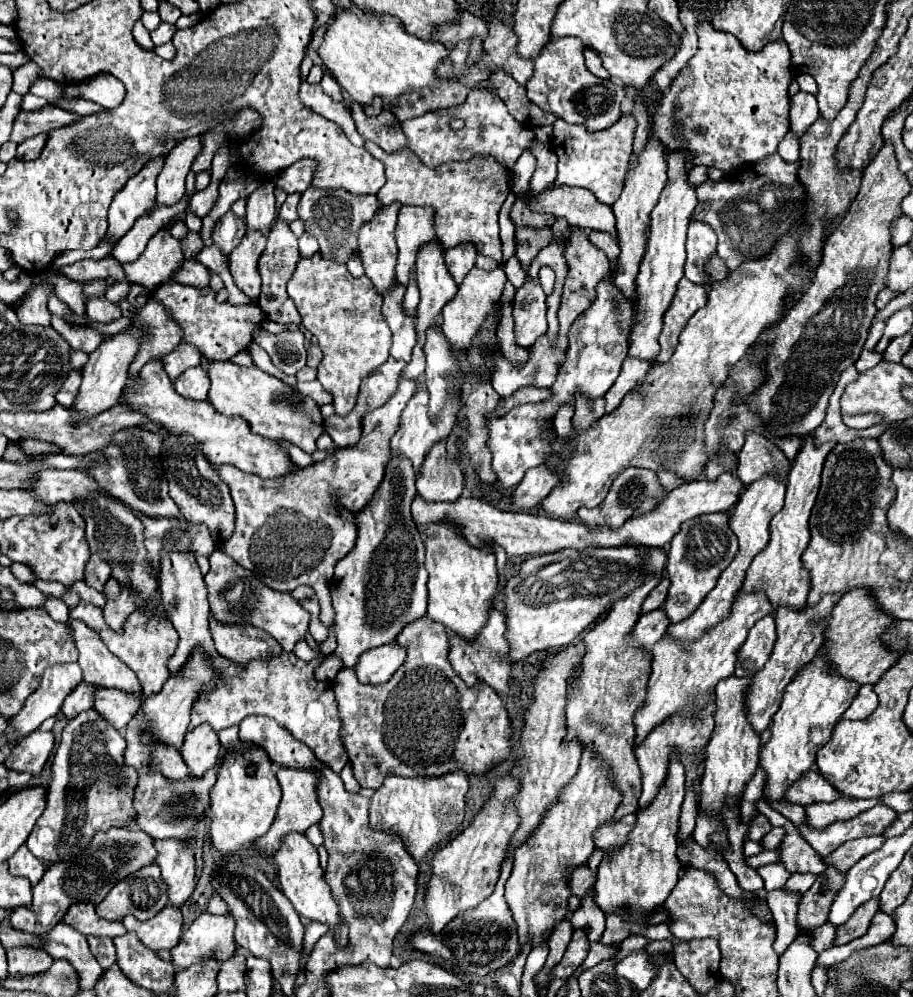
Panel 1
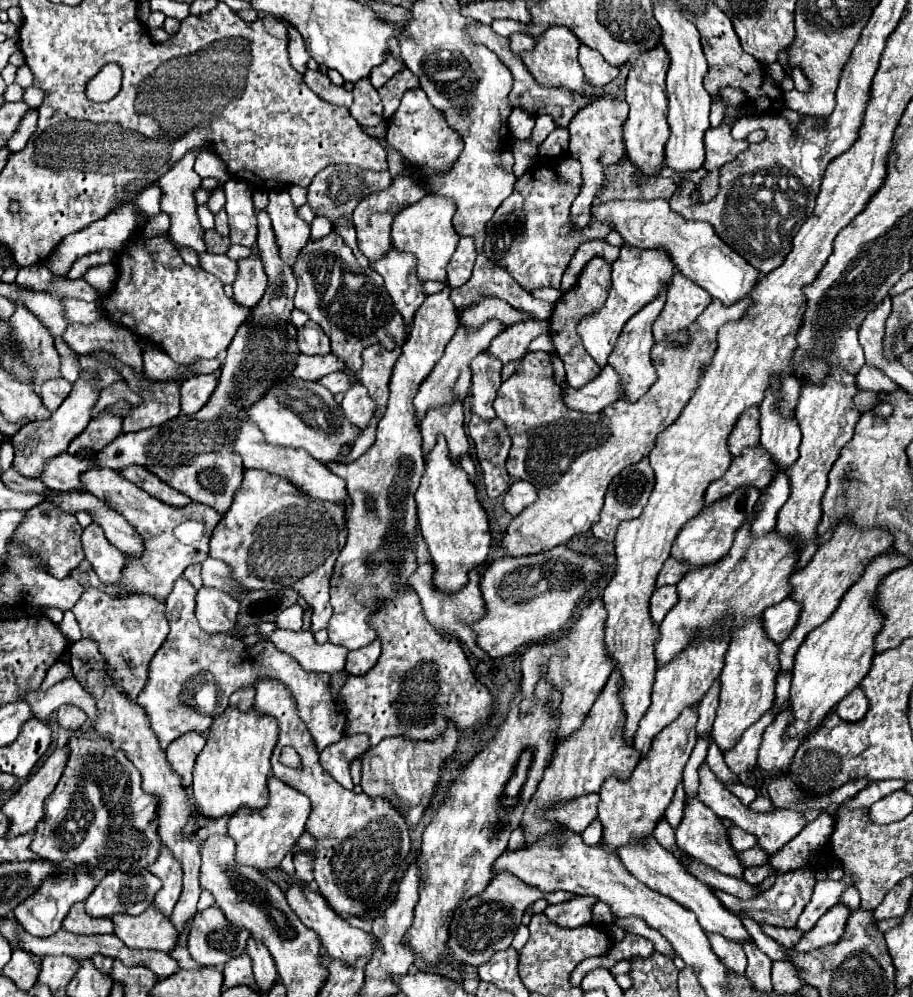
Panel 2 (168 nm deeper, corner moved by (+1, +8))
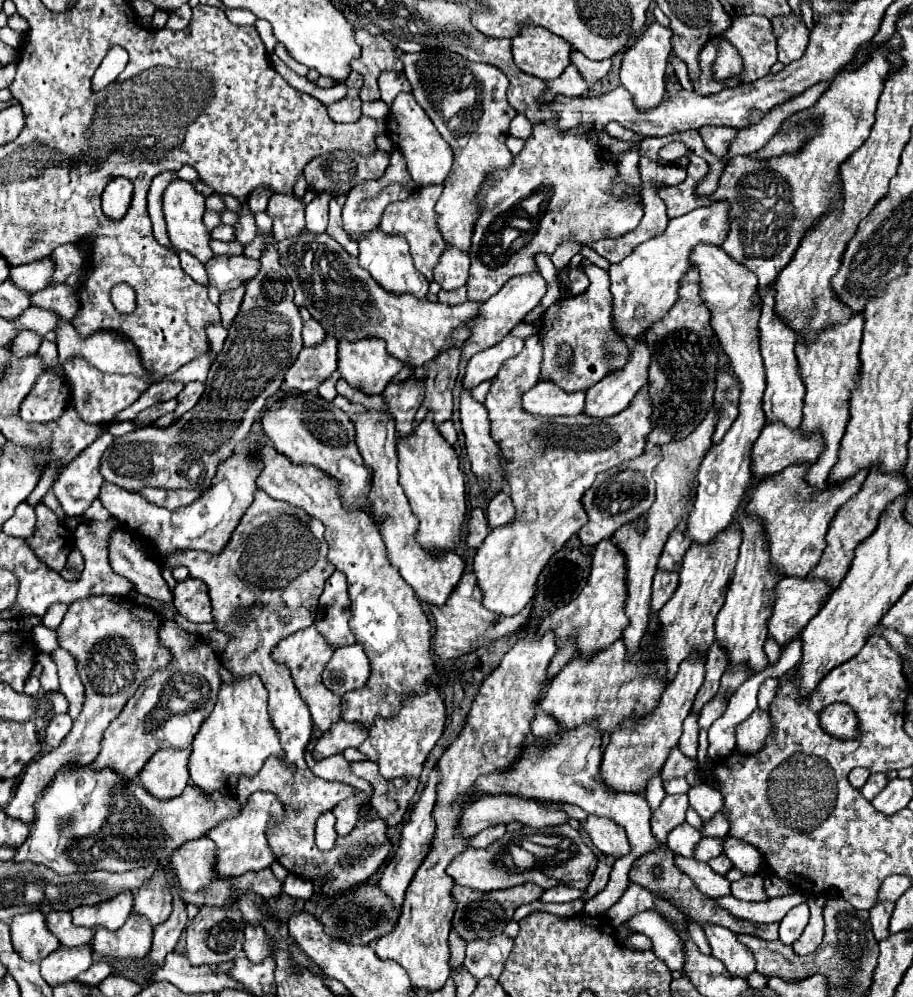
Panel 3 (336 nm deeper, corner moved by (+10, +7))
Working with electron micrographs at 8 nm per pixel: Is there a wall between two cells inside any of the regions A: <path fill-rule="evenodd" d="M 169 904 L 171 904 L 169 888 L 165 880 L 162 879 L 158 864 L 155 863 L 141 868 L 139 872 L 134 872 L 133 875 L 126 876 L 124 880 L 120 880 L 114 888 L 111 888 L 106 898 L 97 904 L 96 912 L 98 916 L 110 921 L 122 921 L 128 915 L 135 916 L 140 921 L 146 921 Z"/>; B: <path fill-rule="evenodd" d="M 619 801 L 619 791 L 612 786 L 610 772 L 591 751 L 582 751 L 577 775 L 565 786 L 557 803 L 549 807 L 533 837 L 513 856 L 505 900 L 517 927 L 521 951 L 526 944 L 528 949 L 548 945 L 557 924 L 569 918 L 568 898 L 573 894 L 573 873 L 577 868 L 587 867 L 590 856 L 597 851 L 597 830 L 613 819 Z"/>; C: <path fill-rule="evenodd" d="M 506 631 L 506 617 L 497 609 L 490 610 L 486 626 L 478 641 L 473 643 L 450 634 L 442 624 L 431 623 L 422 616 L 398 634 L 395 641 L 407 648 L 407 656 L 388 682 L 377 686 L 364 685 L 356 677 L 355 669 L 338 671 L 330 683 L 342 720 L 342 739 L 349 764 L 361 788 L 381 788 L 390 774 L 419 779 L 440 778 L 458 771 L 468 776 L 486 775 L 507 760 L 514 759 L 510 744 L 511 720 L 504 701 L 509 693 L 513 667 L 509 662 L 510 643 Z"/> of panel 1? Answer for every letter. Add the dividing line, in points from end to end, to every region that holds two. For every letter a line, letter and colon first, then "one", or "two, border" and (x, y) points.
A: one
B: one
C: two, border (450, 634), (448, 659), (461, 679), (470, 687), (478, 682), (484, 682), (503, 698)

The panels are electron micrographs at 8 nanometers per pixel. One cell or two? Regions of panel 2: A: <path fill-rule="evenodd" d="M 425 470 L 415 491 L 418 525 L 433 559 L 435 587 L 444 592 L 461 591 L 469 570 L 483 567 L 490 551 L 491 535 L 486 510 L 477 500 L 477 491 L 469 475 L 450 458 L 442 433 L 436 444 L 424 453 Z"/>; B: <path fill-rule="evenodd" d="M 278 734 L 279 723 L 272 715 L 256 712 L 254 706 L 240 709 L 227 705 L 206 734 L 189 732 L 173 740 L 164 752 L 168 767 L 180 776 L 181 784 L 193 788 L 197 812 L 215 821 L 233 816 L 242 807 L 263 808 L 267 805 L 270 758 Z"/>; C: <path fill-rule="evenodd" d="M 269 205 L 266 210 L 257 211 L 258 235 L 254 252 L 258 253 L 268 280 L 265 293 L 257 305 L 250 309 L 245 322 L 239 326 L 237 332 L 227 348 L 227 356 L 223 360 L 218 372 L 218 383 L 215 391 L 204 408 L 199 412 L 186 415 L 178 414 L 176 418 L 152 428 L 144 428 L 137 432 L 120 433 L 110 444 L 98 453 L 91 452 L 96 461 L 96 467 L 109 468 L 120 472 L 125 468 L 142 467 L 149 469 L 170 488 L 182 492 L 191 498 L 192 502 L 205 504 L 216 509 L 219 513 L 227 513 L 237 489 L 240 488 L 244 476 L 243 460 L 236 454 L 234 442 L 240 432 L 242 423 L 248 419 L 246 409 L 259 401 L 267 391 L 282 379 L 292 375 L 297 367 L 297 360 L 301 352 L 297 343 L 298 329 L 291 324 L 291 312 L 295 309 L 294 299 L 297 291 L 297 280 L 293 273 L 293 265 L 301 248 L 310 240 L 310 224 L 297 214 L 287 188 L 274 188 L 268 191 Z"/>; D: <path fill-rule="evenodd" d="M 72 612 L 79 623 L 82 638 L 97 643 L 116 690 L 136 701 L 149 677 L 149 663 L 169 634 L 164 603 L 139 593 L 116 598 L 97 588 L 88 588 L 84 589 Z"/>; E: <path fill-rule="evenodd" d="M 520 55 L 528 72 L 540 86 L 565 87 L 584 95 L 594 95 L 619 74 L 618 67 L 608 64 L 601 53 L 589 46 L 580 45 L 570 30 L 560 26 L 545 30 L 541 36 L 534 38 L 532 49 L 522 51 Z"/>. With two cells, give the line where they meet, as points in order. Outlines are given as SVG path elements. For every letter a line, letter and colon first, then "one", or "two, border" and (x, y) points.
A: one
B: two, border (205, 734), (204, 746), (193, 761), (191, 785)
C: two, border (266, 210), (274, 231), (279, 255), (291, 267)
D: one
E: two, border (580, 45), (577, 48), (577, 61), (583, 72), (584, 80), (590, 86), (597, 89)

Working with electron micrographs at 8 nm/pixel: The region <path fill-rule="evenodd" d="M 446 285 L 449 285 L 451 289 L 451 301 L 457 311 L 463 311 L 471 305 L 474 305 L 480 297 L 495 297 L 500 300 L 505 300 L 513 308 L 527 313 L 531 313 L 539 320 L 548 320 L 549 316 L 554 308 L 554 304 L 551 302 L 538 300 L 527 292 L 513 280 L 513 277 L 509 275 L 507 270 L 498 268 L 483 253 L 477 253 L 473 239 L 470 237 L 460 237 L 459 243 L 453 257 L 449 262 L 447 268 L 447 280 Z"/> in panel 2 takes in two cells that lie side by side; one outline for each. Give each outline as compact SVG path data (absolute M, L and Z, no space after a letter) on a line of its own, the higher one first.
M460 237L459 243L447 268L446 285L460 288L471 279L477 258L473 239Z
M478 253L472 276L471 279L468 280L468 283L465 283L465 285L460 288L451 289L450 295L451 301L453 301L453 305L455 305L457 311L463 311L471 307L480 297L500 298L500 300L505 300L505 302L513 306L513 308L531 313L539 320L549 321L549 316L551 316L554 308L553 303L551 304L551 302L538 300L534 298L530 292L523 290L523 288L513 280L513 277L509 275L507 270L498 268L492 264L492 262L489 262L489 259L487 259L483 253Z

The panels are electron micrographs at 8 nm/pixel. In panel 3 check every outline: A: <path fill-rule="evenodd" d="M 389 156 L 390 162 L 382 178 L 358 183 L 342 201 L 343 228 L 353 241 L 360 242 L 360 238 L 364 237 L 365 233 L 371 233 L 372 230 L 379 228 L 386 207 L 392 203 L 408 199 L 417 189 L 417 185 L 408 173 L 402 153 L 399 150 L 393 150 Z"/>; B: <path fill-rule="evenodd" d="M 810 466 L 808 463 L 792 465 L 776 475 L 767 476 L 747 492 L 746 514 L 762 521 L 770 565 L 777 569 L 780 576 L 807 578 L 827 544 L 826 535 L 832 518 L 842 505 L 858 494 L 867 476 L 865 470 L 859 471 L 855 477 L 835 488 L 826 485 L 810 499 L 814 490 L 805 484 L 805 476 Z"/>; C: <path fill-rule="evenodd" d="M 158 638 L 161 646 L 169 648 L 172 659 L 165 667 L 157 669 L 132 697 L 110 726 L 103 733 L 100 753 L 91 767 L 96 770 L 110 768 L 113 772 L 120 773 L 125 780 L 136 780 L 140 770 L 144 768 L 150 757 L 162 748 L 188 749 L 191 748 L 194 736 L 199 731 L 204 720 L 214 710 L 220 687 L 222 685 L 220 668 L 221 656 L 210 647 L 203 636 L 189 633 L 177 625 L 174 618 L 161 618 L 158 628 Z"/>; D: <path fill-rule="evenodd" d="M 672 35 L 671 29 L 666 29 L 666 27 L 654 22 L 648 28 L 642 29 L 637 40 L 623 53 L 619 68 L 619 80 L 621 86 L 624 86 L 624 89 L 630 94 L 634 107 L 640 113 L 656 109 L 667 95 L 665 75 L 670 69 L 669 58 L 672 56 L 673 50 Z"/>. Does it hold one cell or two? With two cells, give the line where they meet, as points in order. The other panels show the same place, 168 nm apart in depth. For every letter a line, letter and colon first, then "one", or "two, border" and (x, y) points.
A: one
B: one
C: one
D: one

